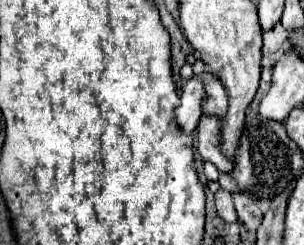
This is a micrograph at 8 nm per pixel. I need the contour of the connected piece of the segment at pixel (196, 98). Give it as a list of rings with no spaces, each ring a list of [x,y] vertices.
[[[201,60],[192,65],[195,76],[184,83],[180,89],[180,107],[176,109],[176,121],[186,133],[192,133],[198,127],[198,121],[202,117],[202,95],[198,89],[204,89],[202,73],[206,71]]]

